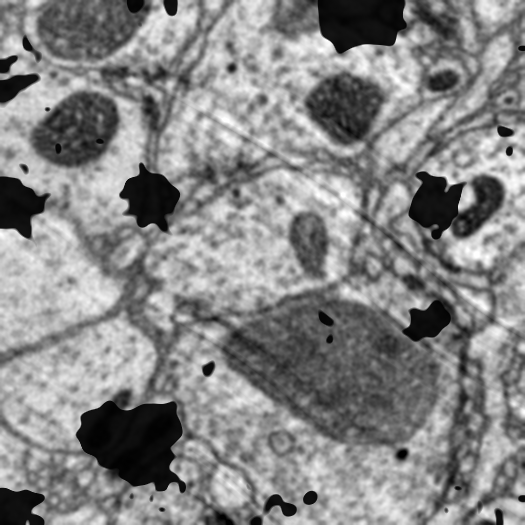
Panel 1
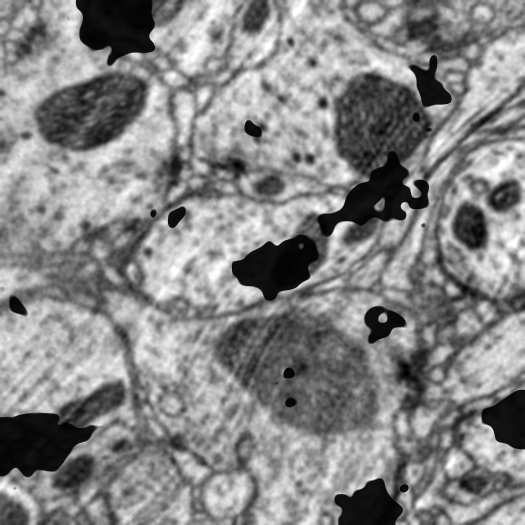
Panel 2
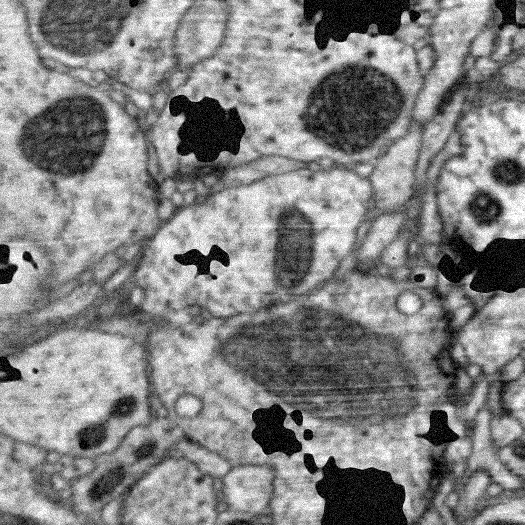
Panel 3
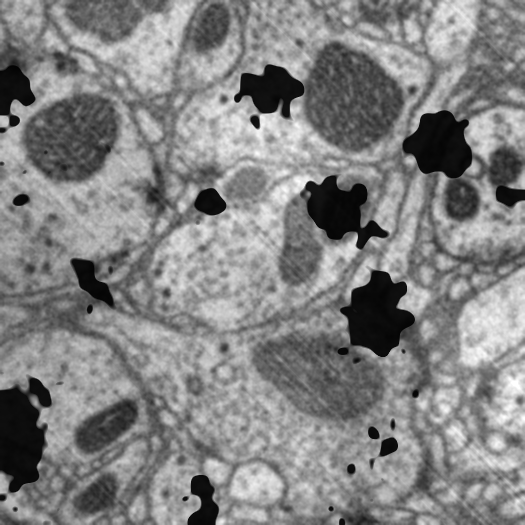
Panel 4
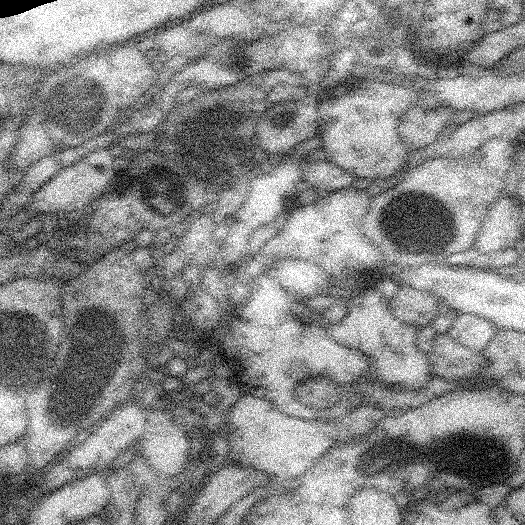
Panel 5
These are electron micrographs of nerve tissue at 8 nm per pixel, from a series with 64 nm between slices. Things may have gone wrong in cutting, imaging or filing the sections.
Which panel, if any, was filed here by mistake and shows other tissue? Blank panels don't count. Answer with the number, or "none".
5

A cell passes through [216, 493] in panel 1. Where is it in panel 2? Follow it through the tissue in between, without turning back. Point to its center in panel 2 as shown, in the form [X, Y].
[227, 496]

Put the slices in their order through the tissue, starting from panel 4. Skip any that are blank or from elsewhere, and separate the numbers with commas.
4, 2, 3, 1

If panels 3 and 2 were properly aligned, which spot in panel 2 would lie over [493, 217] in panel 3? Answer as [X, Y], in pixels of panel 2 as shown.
[484, 247]

